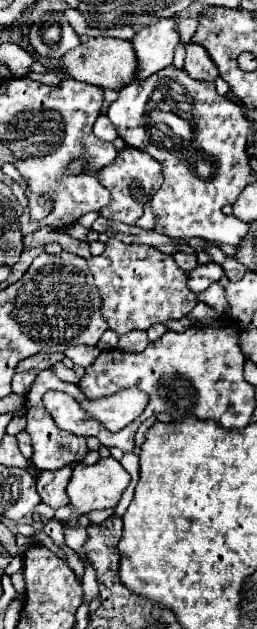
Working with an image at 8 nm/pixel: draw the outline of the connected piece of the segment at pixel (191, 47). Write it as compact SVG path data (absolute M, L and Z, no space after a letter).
M187 44L187 56L185 56L185 66L183 70L199 82L215 82L219 76L217 66L209 58L209 54L203 50L199 44Z

